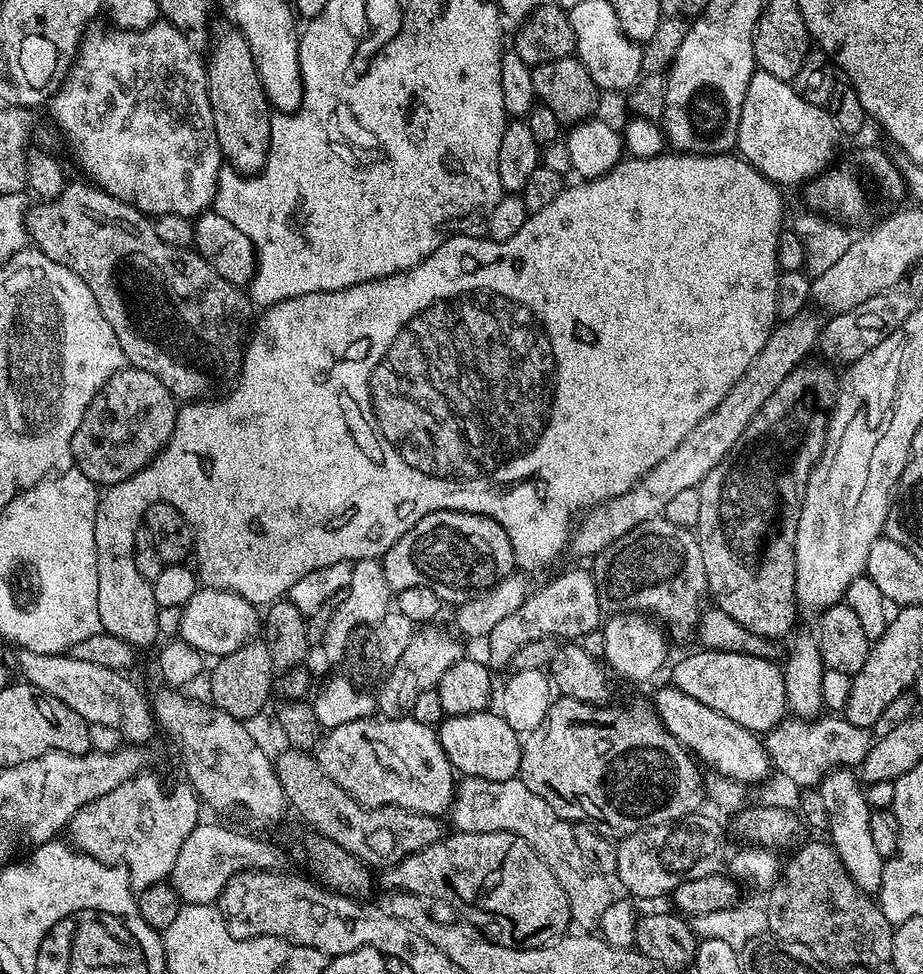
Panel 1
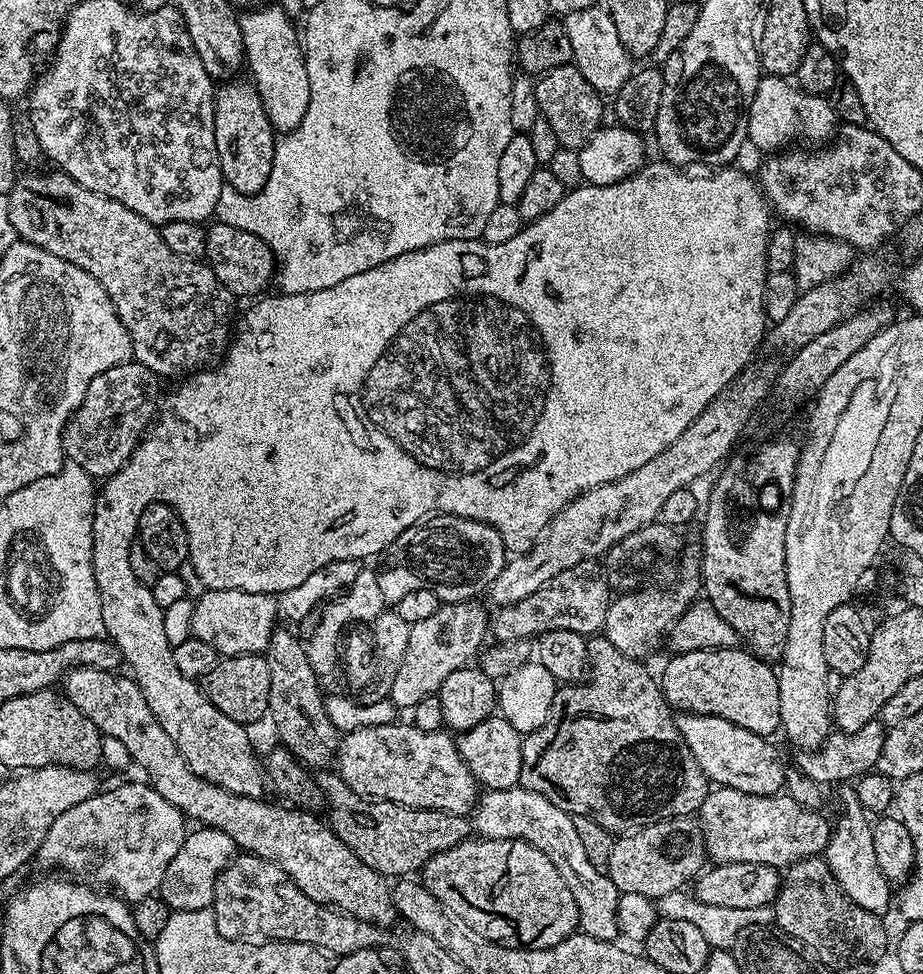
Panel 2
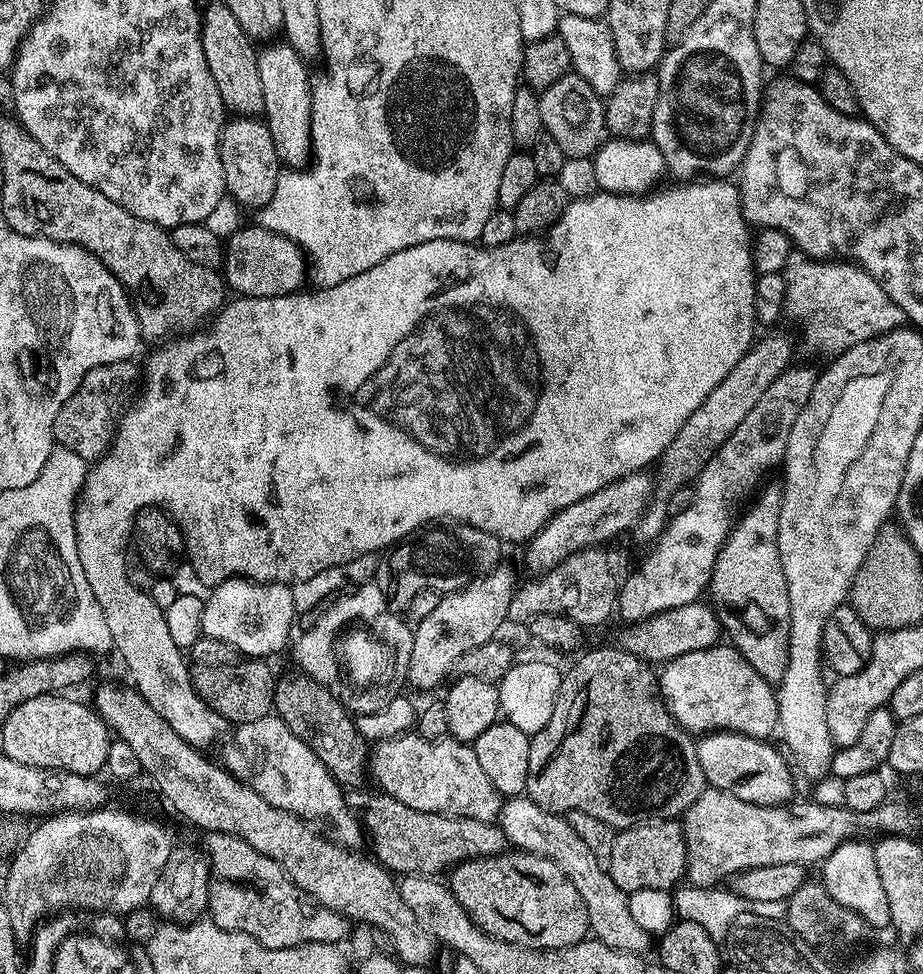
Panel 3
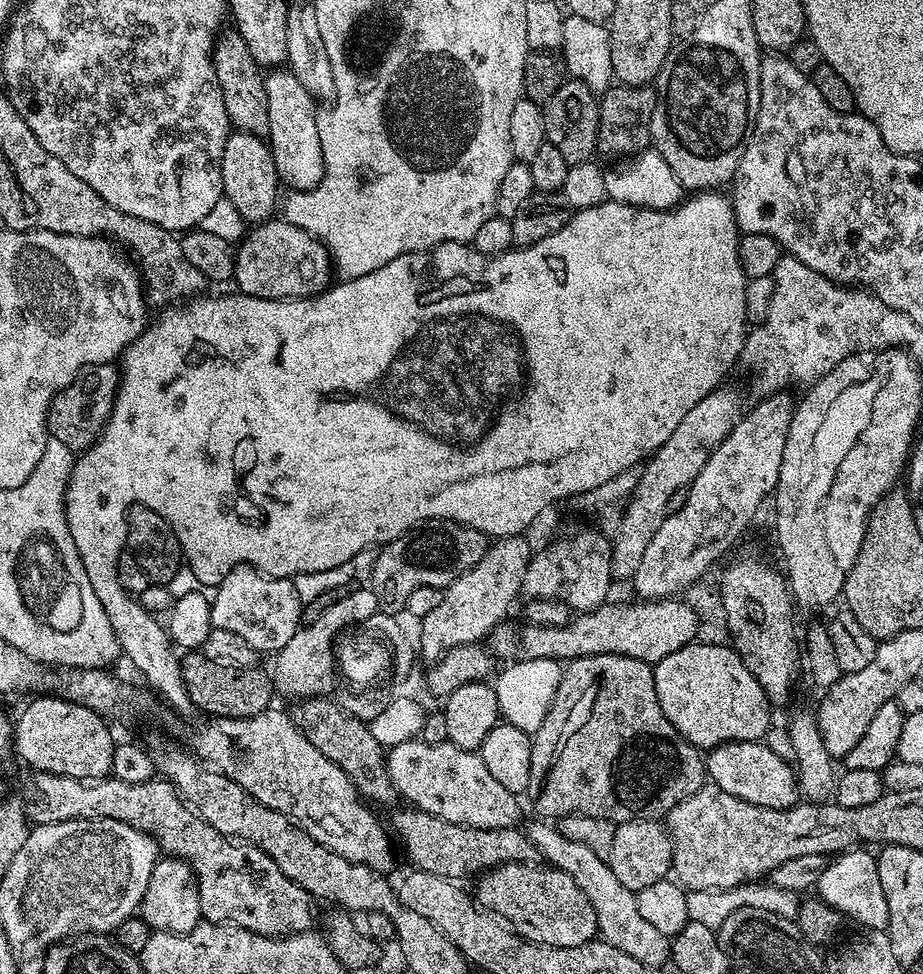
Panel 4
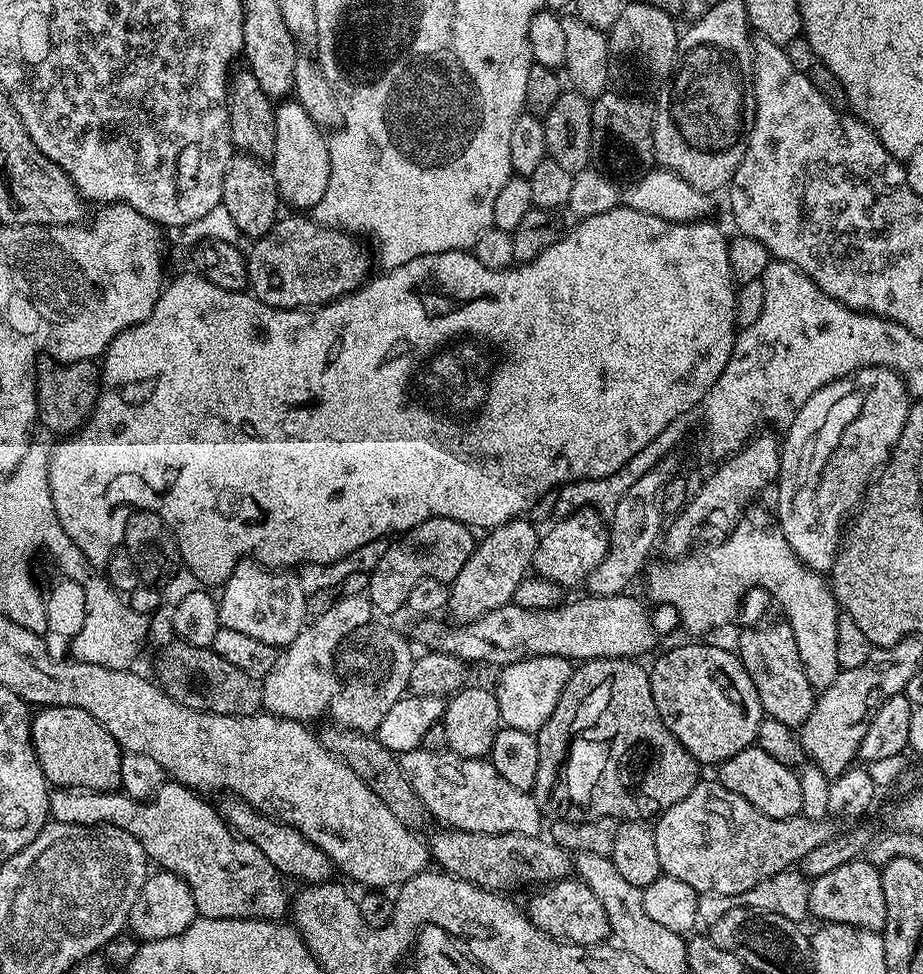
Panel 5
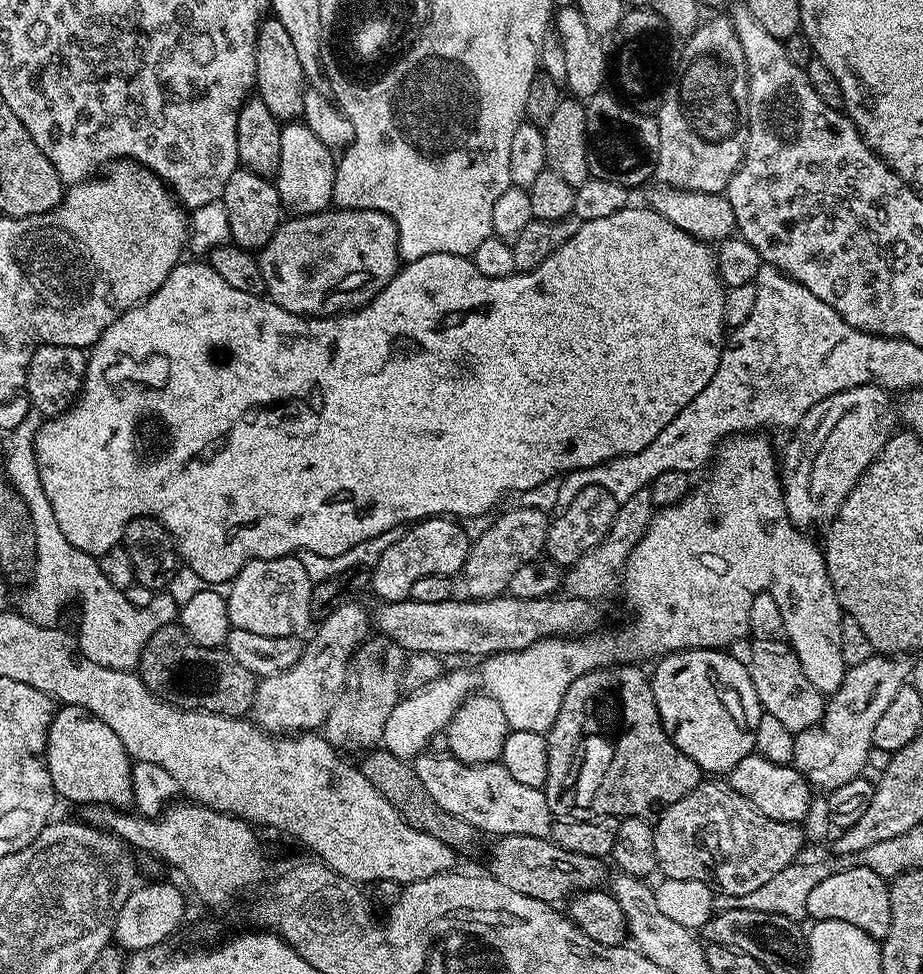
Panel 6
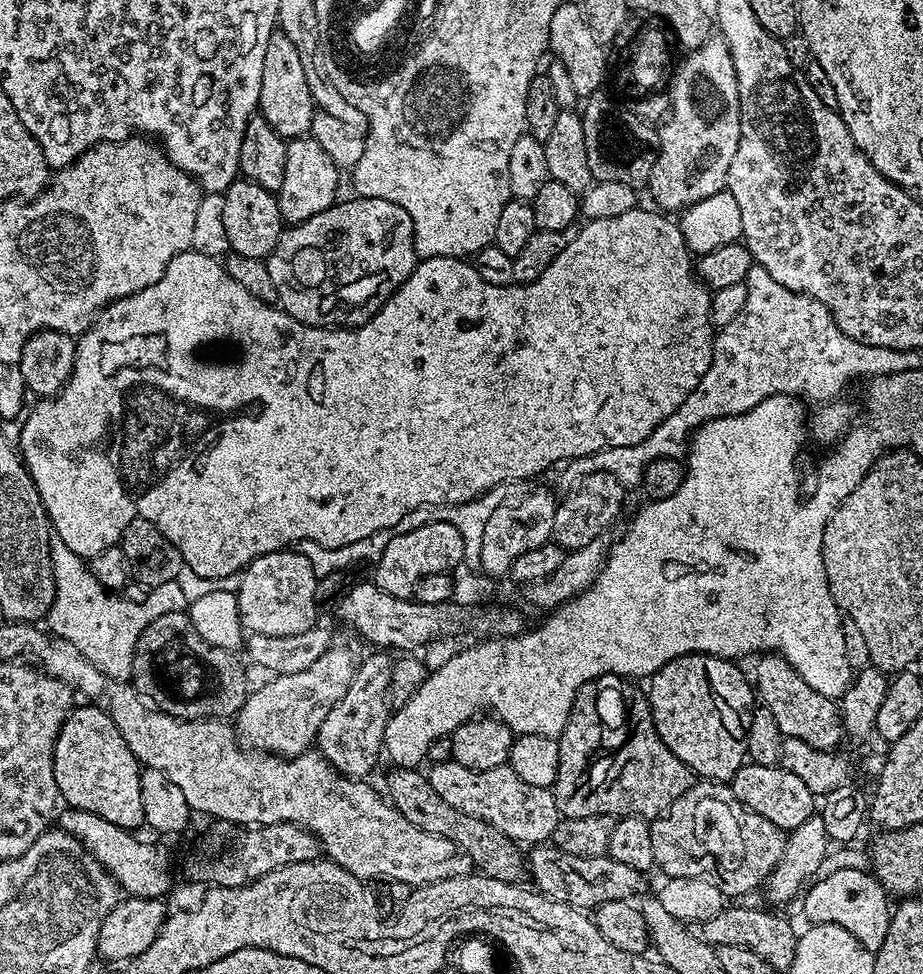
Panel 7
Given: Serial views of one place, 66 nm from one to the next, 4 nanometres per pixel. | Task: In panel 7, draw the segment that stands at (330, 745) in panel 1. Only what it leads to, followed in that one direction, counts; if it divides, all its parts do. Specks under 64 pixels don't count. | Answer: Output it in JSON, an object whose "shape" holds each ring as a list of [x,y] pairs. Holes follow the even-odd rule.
{"shape":[[[450,759],[427,769],[428,784],[461,816],[473,816],[494,826],[503,836],[508,836],[524,846],[540,846],[551,841],[558,822],[562,819],[551,788],[530,786],[507,766],[494,770],[470,770]]]}

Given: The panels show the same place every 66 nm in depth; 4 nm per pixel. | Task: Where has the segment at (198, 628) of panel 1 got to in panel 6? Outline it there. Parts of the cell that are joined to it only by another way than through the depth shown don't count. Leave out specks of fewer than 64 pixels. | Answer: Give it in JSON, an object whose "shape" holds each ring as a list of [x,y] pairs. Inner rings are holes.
{"shape":[[[293,554],[290,556],[283,556],[282,558],[274,558],[273,560],[252,560],[245,566],[239,574],[230,581],[230,587],[226,592],[226,599],[228,601],[228,623],[232,628],[238,630],[250,630],[250,634],[266,634],[267,636],[294,636],[299,637],[300,632],[304,632],[308,628],[308,624],[313,623],[312,615],[310,614],[310,594],[312,593],[313,580],[310,574],[306,574],[306,566],[302,566],[299,555]]]}

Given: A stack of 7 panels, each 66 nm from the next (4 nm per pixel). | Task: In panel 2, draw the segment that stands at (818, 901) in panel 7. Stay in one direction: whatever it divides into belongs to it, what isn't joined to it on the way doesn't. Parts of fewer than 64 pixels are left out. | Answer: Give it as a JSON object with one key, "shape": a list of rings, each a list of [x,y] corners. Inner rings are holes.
{"shape":[[[840,786],[835,789],[836,800],[844,813],[834,820],[832,836],[824,847],[822,857],[833,872],[837,886],[862,910],[872,911],[876,916],[883,917],[888,903],[893,903],[893,885],[882,874],[878,866],[878,857],[874,855],[874,838],[869,813],[861,808],[855,787]]]}

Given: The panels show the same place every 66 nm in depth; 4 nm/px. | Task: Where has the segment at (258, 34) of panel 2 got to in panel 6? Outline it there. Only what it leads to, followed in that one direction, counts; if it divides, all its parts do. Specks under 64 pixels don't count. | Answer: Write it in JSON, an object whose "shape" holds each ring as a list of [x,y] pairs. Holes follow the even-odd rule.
{"shape":[[[288,122],[281,127],[282,158],[278,162],[278,170],[274,183],[280,195],[281,205],[289,208],[289,213],[297,216],[315,216],[325,211],[332,204],[332,191],[336,177],[337,157],[333,149],[316,137],[302,122]]]}

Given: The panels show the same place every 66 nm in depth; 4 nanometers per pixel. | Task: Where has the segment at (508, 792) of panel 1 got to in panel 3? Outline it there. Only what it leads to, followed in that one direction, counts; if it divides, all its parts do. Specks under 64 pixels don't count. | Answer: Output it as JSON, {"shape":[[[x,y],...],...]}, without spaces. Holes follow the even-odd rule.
{"shape":[[[527,795],[505,799],[500,806],[498,827],[504,832],[504,839],[513,849],[532,852],[535,856],[544,856],[570,882],[574,882],[574,890],[582,894],[582,902],[586,902],[586,918],[589,933],[604,945],[605,949],[629,954],[644,954],[650,943],[650,937],[638,922],[630,915],[628,893],[623,892],[610,878],[605,865],[594,858],[594,854],[582,843],[582,838],[570,830],[567,819],[563,815],[550,812],[541,804],[529,800]]]}

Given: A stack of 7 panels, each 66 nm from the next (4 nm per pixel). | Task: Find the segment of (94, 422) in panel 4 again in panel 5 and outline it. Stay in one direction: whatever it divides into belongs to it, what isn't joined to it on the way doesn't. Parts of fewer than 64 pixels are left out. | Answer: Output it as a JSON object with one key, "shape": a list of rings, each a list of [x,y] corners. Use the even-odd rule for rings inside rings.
{"shape":[[[44,358],[36,366],[36,415],[39,427],[57,432],[57,437],[67,438],[80,431],[100,400],[101,365],[96,360],[76,360],[73,364],[61,364]]]}

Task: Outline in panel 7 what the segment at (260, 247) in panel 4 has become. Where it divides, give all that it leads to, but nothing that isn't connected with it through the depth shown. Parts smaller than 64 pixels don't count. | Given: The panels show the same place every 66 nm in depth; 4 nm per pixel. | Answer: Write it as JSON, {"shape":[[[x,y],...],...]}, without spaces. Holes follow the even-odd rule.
{"shape":[[[356,196],[351,199],[352,200],[341,199],[339,202],[331,204],[326,210],[322,210],[322,214],[314,214],[310,218],[303,220],[300,224],[285,227],[284,231],[280,233],[274,250],[267,258],[266,263],[270,270],[270,278],[274,281],[274,290],[276,291],[279,307],[283,308],[288,315],[293,316],[298,322],[312,324],[316,328],[357,329],[370,318],[374,318],[374,314],[378,314],[381,306],[399,290],[402,282],[406,282],[406,278],[410,278],[410,274],[416,269],[418,263],[418,257],[416,255],[416,235],[412,232],[412,219],[410,218],[410,214],[406,214],[406,210],[402,210],[402,206],[398,206],[394,202],[383,200],[382,198]]]}

